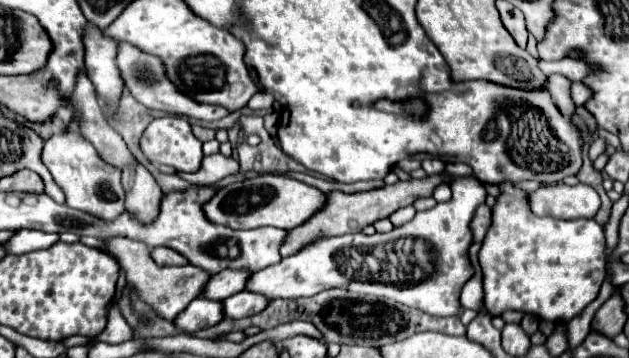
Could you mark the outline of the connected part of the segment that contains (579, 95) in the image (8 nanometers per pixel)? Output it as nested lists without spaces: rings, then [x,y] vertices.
[[[582,81],[580,83],[572,83],[572,99],[576,105],[584,105],[586,99],[592,97],[592,89],[588,85],[584,85]]]

